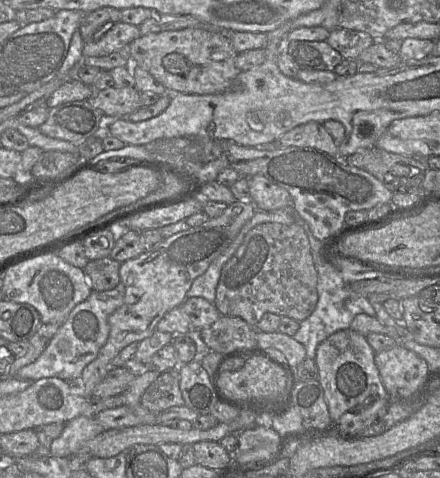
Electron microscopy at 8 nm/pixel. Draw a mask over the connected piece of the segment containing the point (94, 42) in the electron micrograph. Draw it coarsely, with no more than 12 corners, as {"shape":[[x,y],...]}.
{"shape":[[106,23],[84,57],[100,57],[129,46],[141,36],[139,27]]}

